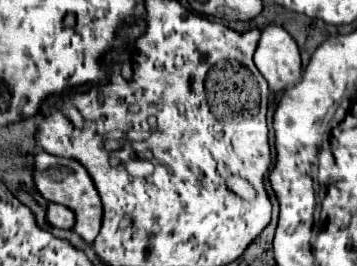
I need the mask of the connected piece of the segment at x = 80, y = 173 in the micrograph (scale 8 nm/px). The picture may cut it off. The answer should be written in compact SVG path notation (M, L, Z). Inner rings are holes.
M42 150L42 152L36 154L34 182L36 182L36 188L40 190L40 194L48 202L64 204L64 206L74 210L74 214L76 214L74 230L86 242L96 240L96 236L100 234L100 226L102 226L102 200L100 200L100 194L96 192L96 186L94 186L94 182L90 178L88 170L80 162L76 162L72 158L58 158L58 156L52 156L52 154Z

